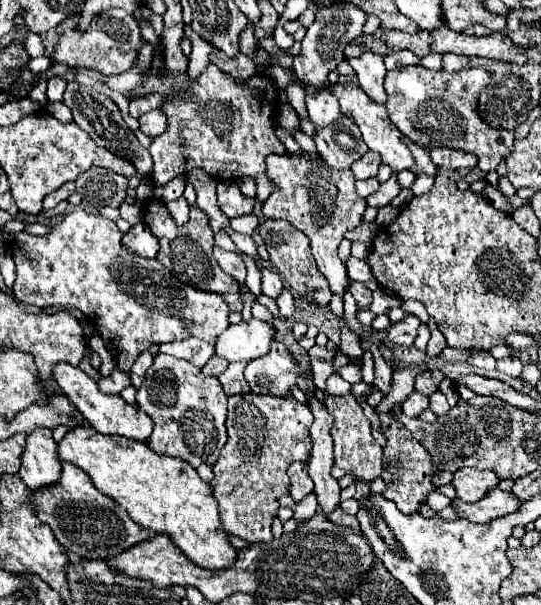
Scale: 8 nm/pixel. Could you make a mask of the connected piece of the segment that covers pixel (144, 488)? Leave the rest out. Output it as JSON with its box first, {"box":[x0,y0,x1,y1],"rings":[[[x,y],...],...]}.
{"box":[59,426,237,570],"rings":[[[91,426],[73,428],[59,442],[59,458],[85,470],[93,484],[123,506],[141,528],[167,534],[197,566],[225,570],[235,564],[237,550],[231,546],[227,530],[223,530],[213,488],[185,460],[161,456],[131,438],[99,434]]]}

